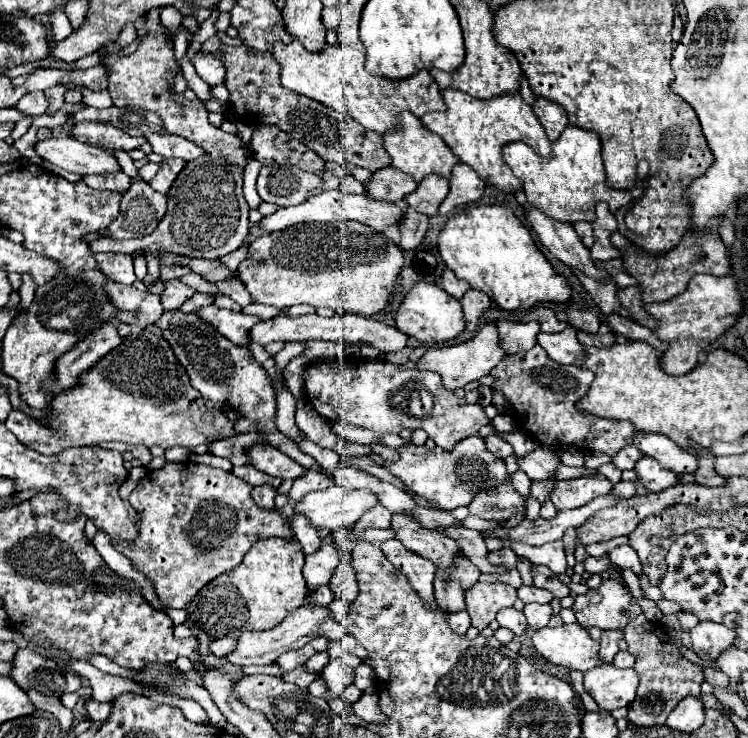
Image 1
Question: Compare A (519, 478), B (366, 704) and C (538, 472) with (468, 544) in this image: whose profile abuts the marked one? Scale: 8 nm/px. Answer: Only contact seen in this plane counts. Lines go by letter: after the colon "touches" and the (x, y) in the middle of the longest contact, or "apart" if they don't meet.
A: apart
B: apart
C: apart

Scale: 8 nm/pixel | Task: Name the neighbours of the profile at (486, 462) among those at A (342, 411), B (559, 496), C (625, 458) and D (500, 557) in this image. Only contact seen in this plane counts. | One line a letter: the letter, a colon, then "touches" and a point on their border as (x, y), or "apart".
A: touches (456, 444)
B: apart
C: apart
D: apart

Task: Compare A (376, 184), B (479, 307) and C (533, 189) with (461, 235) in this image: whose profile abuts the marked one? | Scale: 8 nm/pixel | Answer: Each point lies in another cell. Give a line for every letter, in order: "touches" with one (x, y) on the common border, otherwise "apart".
A: apart
B: touches (483, 292)
C: apart

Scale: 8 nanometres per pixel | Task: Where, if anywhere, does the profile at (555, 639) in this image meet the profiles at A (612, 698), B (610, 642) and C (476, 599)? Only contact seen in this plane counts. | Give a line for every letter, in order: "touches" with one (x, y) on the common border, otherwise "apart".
A: touches (594, 667)
B: touches (599, 653)
C: apart

